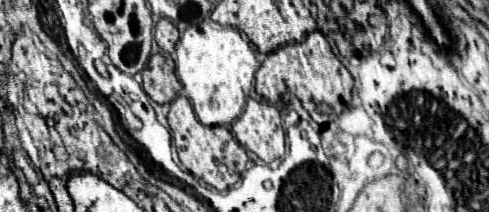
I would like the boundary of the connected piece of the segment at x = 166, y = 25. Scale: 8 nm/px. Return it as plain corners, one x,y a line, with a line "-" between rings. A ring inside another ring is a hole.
160,19
154,27
154,39
164,53
172,53
178,41
178,29
168,19

